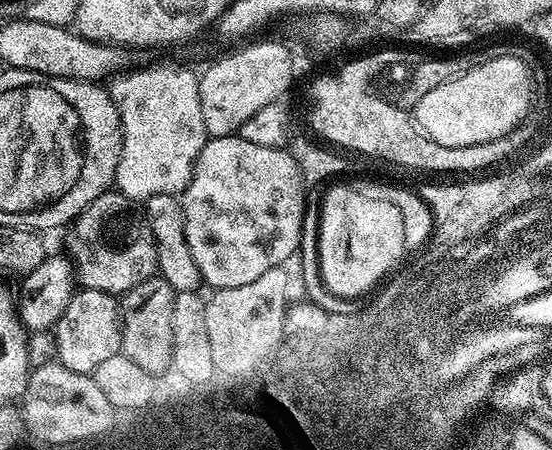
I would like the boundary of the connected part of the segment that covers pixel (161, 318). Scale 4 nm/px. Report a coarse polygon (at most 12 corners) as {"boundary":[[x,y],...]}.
{"boundary":[[161,275],[120,297],[120,352],[143,371],[172,358],[175,291]]}

